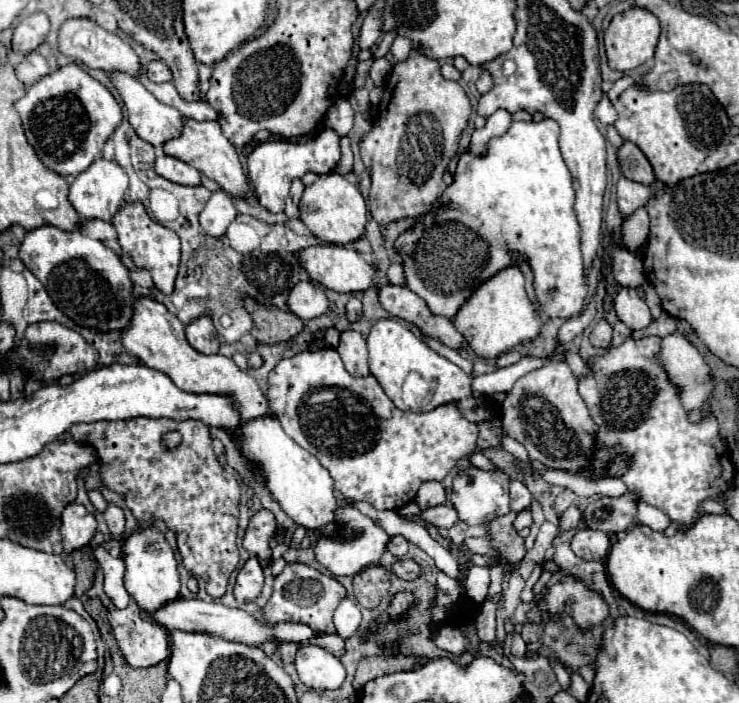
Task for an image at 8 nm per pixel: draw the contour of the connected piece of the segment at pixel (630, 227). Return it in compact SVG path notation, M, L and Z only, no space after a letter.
M638 208L622 222L622 244L626 250L636 252L648 238L648 212L646 208Z

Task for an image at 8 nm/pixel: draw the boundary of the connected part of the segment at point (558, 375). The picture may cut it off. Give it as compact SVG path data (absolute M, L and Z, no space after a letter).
M554 358L540 370L518 378L514 388L506 392L502 422L508 436L524 444L530 458L540 460L546 468L560 468L578 474L590 466L596 426L578 394L578 380L564 360Z

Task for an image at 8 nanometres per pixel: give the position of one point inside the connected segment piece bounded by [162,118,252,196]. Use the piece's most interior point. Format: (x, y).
(202, 145)

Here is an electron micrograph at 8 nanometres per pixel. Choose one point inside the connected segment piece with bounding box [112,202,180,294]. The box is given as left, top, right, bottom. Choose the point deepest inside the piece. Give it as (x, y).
(151, 246)

